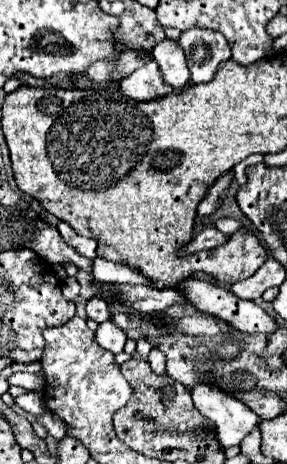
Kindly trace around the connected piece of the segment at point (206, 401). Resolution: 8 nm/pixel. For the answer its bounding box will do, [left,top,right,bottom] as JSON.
[190,382,260,448]

